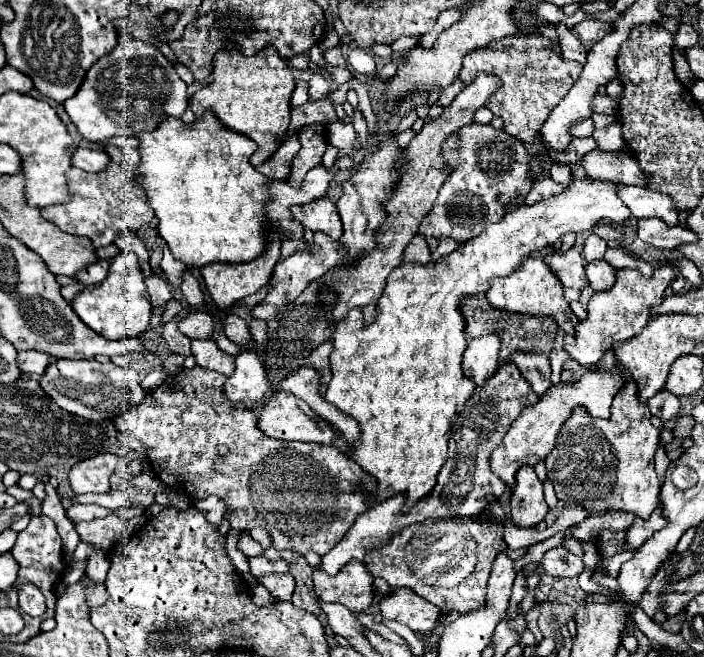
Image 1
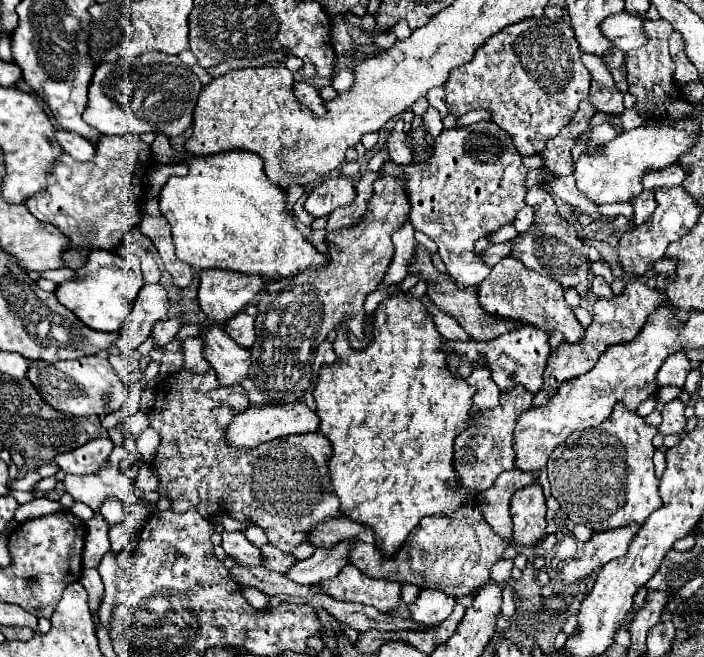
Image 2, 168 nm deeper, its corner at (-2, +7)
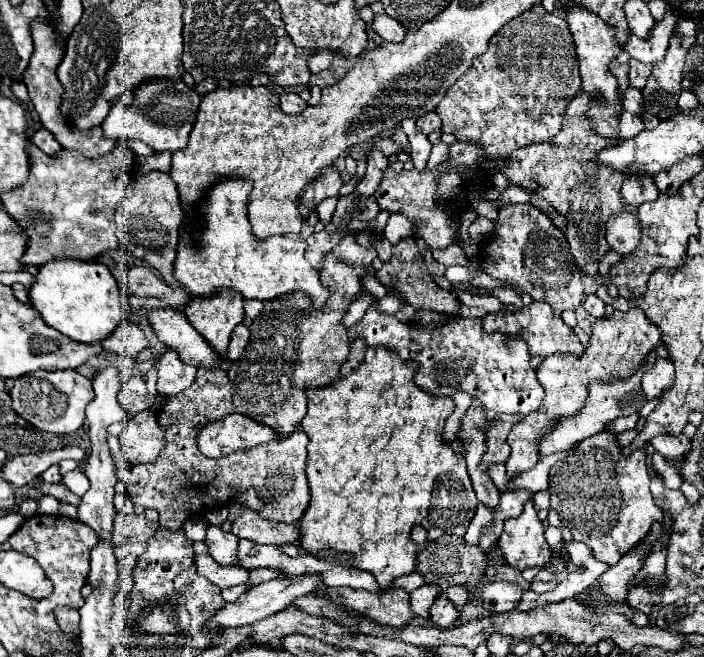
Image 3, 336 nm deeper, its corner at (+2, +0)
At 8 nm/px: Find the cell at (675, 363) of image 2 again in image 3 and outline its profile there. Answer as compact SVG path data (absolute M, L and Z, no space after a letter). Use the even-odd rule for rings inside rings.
M657 358L655 366L647 370L643 376L643 392L647 400L653 400L661 396L665 390L673 388L673 378L675 378L675 366L671 360Z

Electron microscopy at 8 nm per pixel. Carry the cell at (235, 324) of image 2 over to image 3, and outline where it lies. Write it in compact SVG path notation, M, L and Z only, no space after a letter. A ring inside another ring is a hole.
M243 324L235 326L235 330L233 330L233 334L231 334L229 348L227 348L227 358L229 358L231 362L237 360L237 358L243 354L243 350L245 350L245 346L247 346L247 340L249 340L249 330L247 330L247 326L243 326Z

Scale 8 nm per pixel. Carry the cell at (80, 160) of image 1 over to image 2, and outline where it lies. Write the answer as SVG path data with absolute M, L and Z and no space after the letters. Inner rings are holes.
M57 129L57 143L67 155L71 155L77 161L89 161L95 153L95 147L91 147L87 139L81 139L79 135L63 131L63 129Z

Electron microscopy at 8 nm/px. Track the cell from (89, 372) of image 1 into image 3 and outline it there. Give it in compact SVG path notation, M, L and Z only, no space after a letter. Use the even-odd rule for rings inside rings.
M57 370L57 372L33 372L13 380L11 388L13 408L21 414L29 424L57 434L69 434L83 426L85 408L93 400L91 378L75 372L75 370Z

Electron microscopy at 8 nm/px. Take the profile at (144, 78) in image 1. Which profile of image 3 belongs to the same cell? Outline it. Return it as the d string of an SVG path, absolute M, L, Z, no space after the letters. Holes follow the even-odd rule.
M151 78L147 82L141 82L133 92L133 104L129 108L121 106L119 102L113 102L107 118L103 120L103 136L113 140L125 140L125 138L137 138L149 144L153 150L163 152L175 152L187 146L189 132L195 124L197 108L199 108L201 96L193 92L181 78Z

